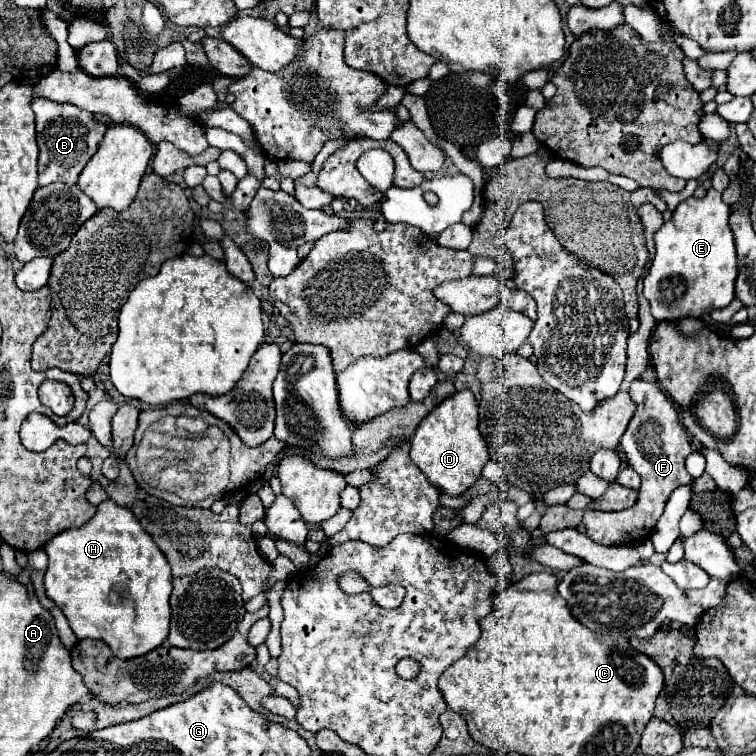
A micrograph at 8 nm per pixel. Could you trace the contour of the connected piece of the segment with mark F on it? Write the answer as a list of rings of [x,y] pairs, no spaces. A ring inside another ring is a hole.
[[[635,379],[631,385],[631,399],[635,401],[637,411],[621,437],[621,445],[629,467],[641,475],[639,499],[633,507],[619,513],[587,511],[583,515],[585,533],[599,545],[629,545],[631,541],[647,539],[661,519],[669,495],[679,485],[691,483],[691,475],[685,471],[685,459],[691,453],[691,445],[679,419],[679,407],[659,389],[657,383],[645,379]]]

